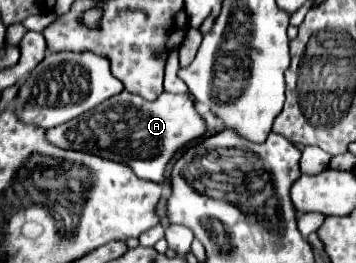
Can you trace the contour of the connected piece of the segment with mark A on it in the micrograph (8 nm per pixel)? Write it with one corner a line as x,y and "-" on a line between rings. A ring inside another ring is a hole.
120,92
94,110
46,130
46,140
58,148
90,152
108,160
130,164
138,178
162,182
164,168
174,152
200,138
204,132
204,120
188,96
162,94
160,100
148,102
136,94

